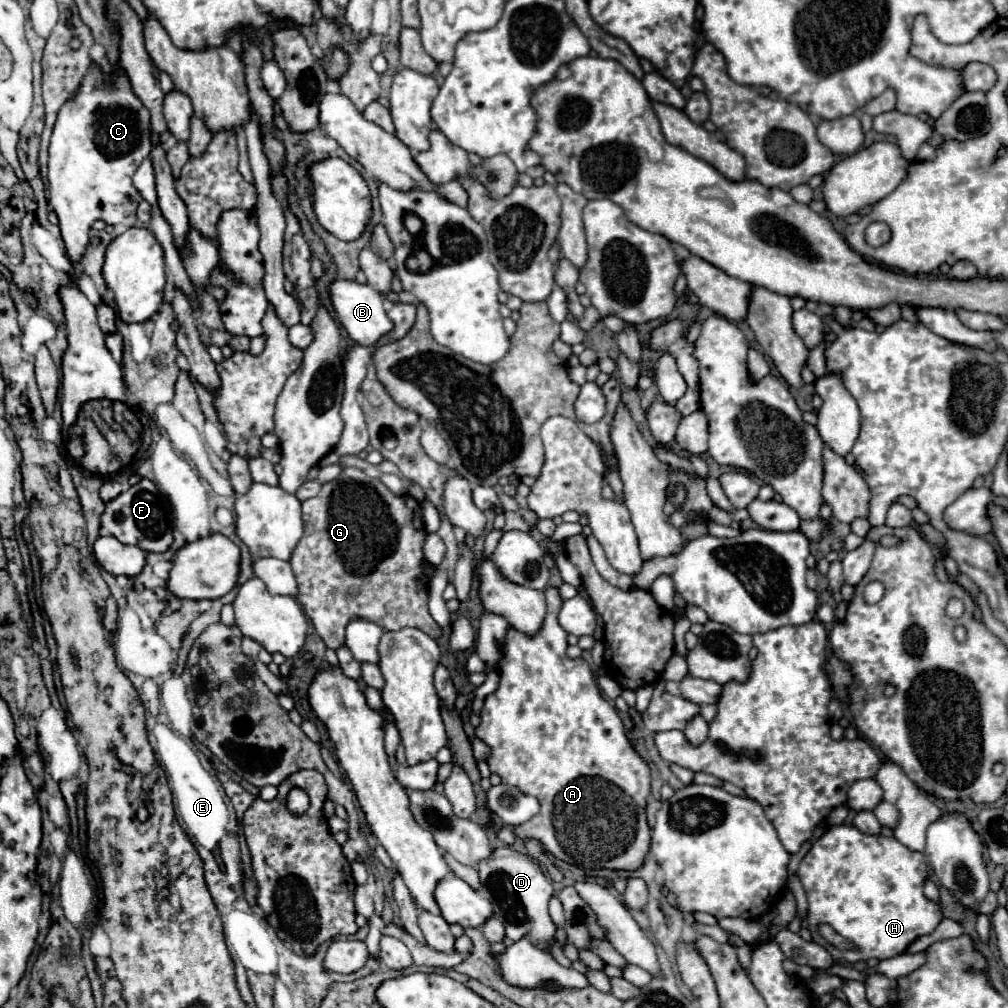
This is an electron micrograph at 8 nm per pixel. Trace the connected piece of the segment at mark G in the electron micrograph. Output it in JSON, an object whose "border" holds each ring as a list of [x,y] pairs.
{"border":[[[343,468],[341,476],[333,482],[327,482],[321,486],[321,492],[315,496],[315,498],[309,498],[305,500],[303,504],[303,520],[307,522],[305,526],[305,536],[301,538],[301,544],[297,544],[297,548],[293,550],[293,556],[291,556],[291,566],[293,566],[293,572],[295,572],[295,578],[297,578],[297,584],[299,584],[299,596],[297,600],[303,604],[303,610],[305,614],[311,618],[317,634],[323,638],[323,642],[337,650],[343,642],[345,642],[345,626],[351,618],[365,618],[365,620],[371,620],[375,624],[379,624],[381,628],[385,630],[399,630],[399,626],[415,626],[419,630],[423,630],[425,634],[429,634],[431,638],[439,638],[441,634],[441,628],[437,626],[437,622],[431,618],[429,614],[429,608],[427,608],[427,592],[423,592],[417,584],[417,578],[421,576],[421,562],[423,562],[423,542],[425,542],[425,528],[423,528],[423,520],[421,520],[421,504],[409,496],[395,496],[387,490],[387,486],[379,480],[379,478],[371,478],[367,476],[365,472],[357,470],[357,468]]]}

